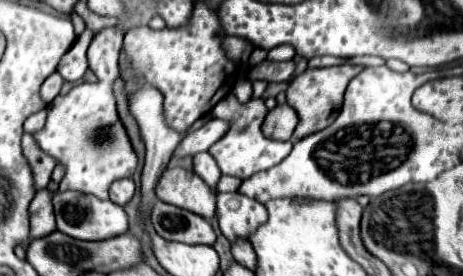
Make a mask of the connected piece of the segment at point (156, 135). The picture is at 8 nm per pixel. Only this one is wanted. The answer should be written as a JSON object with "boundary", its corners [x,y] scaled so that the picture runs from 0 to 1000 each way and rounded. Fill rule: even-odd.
{"boundary":[[[330,315],[300,322],[287,344],[287,359],[283,359],[283,417],[296,431],[300,467],[305,467],[305,496],[309,496],[313,533],[317,533],[313,598],[309,598],[309,620],[305,620],[305,736],[300,736],[300,772],[313,772],[313,764],[326,757],[326,743],[335,728],[335,670],[339,670],[348,627],[361,612],[365,569],[374,554],[374,533],[400,496],[400,489],[387,489],[387,482],[369,475],[356,453],[356,431],[352,431],[352,402],[348,395],[352,395],[352,344],[339,337],[339,322],[330,322]]]}

